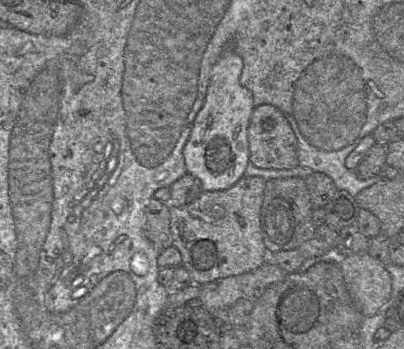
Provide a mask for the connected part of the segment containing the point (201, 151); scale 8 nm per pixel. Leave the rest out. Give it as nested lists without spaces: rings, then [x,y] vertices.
[[[227,50],[211,70],[205,101],[198,111],[183,150],[187,173],[201,183],[202,191],[230,188],[245,176],[249,164],[248,127],[255,108],[251,92],[240,83],[242,58]]]

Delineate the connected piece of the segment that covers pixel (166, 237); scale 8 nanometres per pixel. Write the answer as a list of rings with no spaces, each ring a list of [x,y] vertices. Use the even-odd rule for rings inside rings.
[[[155,198],[149,201],[146,207],[144,233],[159,251],[172,246],[169,204]]]

